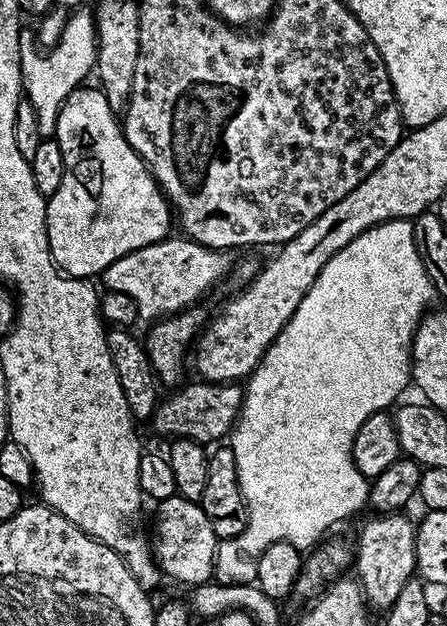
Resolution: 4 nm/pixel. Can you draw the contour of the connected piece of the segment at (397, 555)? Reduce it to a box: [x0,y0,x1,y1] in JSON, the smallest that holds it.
[355,511,417,610]

